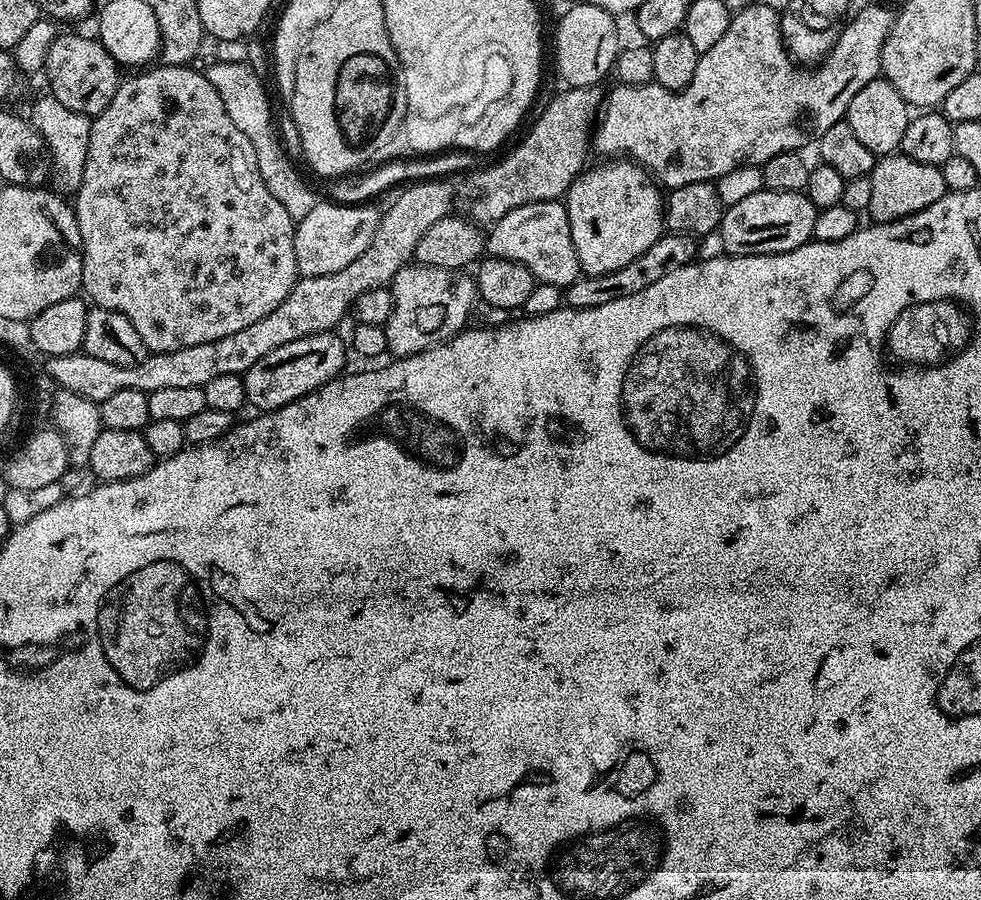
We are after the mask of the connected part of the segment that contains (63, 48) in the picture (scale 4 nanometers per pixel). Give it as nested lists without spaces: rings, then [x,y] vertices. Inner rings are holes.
[[[57,35],[55,42],[46,54],[43,75],[48,76],[50,94],[78,114],[95,118],[110,106],[110,98],[118,90],[122,79],[121,69],[116,59],[100,44],[99,39],[88,36]]]

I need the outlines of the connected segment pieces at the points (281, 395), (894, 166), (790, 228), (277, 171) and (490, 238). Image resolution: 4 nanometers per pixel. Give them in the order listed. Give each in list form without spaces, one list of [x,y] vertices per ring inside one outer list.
[[[330,331],[294,338],[294,342],[286,342],[286,346],[270,350],[270,354],[262,354],[243,375],[248,404],[256,407],[257,413],[273,412],[337,379],[345,371],[346,340],[336,335],[340,334]]]
[[[889,154],[877,159],[870,176],[871,197],[867,215],[877,224],[889,224],[926,210],[948,191],[942,170],[935,164],[918,162],[909,156]]]
[[[759,190],[729,203],[720,219],[718,237],[730,256],[761,256],[789,252],[812,239],[817,208],[804,192]]]
[[[220,60],[206,68],[206,75],[210,86],[218,90],[222,98],[222,106],[226,106],[226,114],[230,114],[234,126],[250,138],[250,146],[254,146],[254,154],[258,162],[258,172],[262,174],[262,182],[266,182],[266,190],[274,194],[278,202],[282,202],[286,214],[299,221],[314,210],[318,196],[312,193],[310,185],[304,181],[304,176],[288,161],[284,148],[280,145],[280,136],[272,125],[272,104],[268,101],[268,92],[264,89],[265,81],[246,62],[235,64],[232,60]]]
[[[560,200],[530,202],[502,214],[487,229],[486,252],[489,257],[497,256],[510,262],[518,262],[530,270],[535,280],[542,284],[566,289],[582,273],[578,254],[574,250],[574,238],[570,238],[570,218],[567,203]]]

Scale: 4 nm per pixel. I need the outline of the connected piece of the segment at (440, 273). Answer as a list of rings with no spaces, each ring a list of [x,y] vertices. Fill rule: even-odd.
[[[409,262],[402,270],[398,270],[398,274],[394,274],[390,287],[392,313],[388,323],[383,325],[383,329],[388,343],[388,352],[396,358],[425,352],[426,349],[433,348],[436,344],[443,344],[444,341],[451,340],[453,336],[463,332],[478,301],[475,279],[467,271],[435,268],[415,262]]]

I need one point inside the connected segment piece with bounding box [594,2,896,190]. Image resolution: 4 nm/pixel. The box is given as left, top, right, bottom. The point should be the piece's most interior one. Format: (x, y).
(747, 101)

